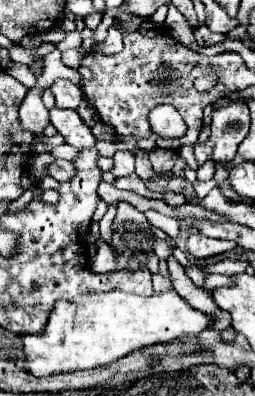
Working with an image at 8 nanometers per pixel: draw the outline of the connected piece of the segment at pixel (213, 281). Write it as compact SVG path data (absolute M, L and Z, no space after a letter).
M207 274L204 282L204 287L206 287L206 289L212 290L216 287L233 286L235 283L236 282L233 277L230 276L220 274Z

